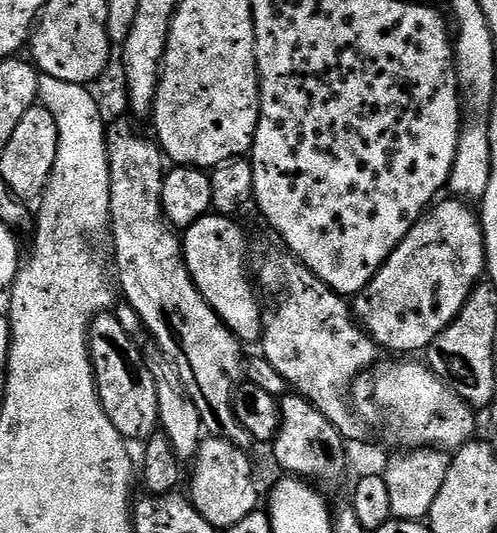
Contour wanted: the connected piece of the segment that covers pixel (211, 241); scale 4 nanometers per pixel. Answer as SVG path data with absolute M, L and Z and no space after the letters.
M209 214L183 229L184 261L194 286L241 342L259 341L262 336L262 307L248 281L248 240L235 219Z

